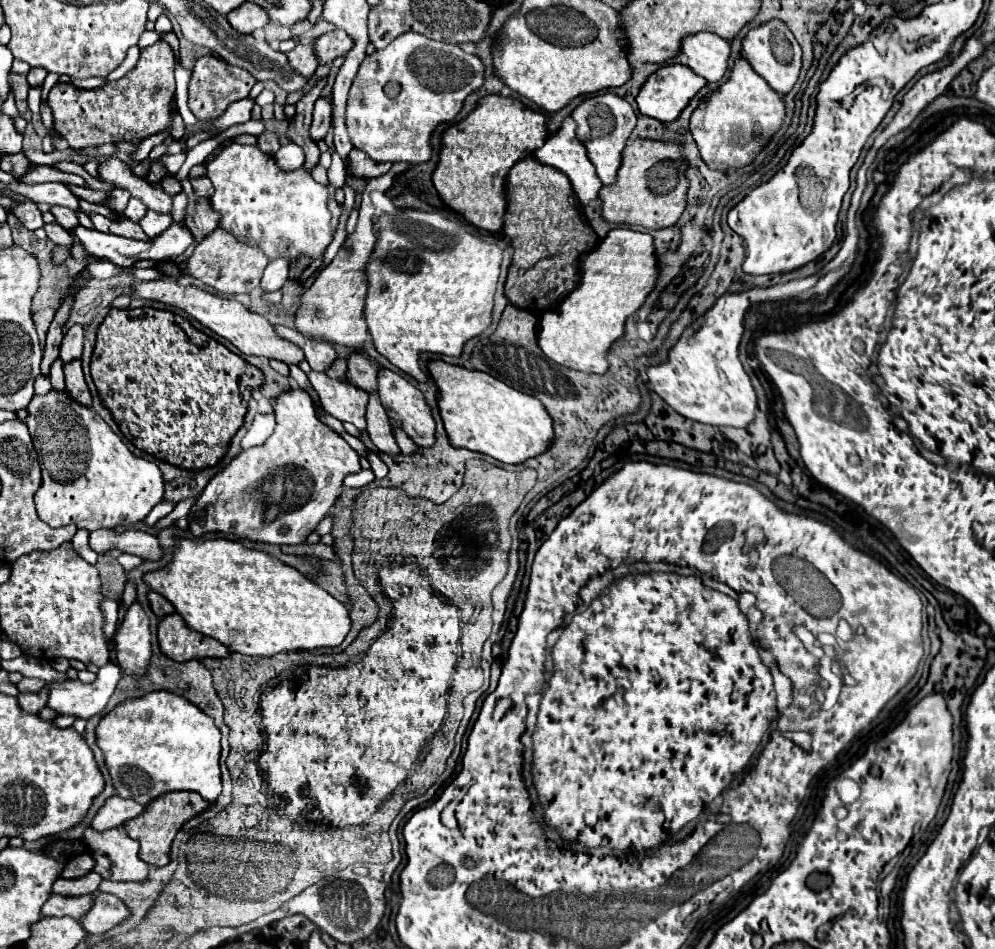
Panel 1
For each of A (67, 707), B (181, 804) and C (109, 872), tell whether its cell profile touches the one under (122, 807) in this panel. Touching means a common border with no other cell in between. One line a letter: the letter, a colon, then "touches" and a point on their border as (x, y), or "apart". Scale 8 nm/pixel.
A: apart
B: touches (134, 817)
C: touches (106, 829)

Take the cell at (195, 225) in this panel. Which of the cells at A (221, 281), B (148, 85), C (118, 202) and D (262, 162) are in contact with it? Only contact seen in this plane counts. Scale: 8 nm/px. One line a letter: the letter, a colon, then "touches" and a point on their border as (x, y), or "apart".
A: touches (199, 242)
B: apart
C: apart
D: touches (217, 211)

